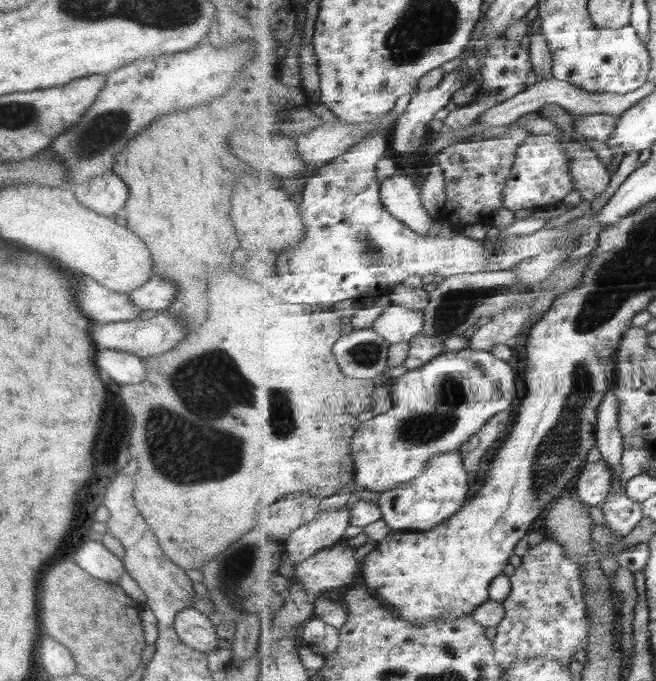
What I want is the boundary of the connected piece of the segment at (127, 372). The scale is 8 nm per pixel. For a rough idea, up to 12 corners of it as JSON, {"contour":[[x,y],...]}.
{"contour":[[97,349],[94,365],[117,387],[146,378],[145,359]]}

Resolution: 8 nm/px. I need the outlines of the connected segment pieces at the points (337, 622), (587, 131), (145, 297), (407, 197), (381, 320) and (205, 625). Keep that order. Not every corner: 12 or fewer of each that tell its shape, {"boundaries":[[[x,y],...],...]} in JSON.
{"boundaries":[[[339,588],[319,594],[314,615],[333,628],[349,621]],[[611,114],[572,116],[579,137],[609,142],[618,118]],[[151,275],[127,293],[139,310],[161,312],[174,299],[172,282]],[[409,176],[383,180],[385,208],[421,236],[433,217]],[[391,305],[372,324],[390,344],[424,330],[425,314]],[[192,607],[177,612],[174,631],[203,655],[218,649],[215,627]]]}

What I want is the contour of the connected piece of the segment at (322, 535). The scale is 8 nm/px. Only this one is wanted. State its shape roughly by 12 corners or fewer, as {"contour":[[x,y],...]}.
{"contour":[[350,506],[321,510],[284,545],[290,572],[320,550],[345,540]]}

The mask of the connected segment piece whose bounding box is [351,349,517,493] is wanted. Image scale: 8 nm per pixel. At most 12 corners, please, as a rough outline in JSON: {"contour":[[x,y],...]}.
{"contour":[[444,351],[393,379],[352,440],[378,493],[461,450],[517,398],[490,351]]}

